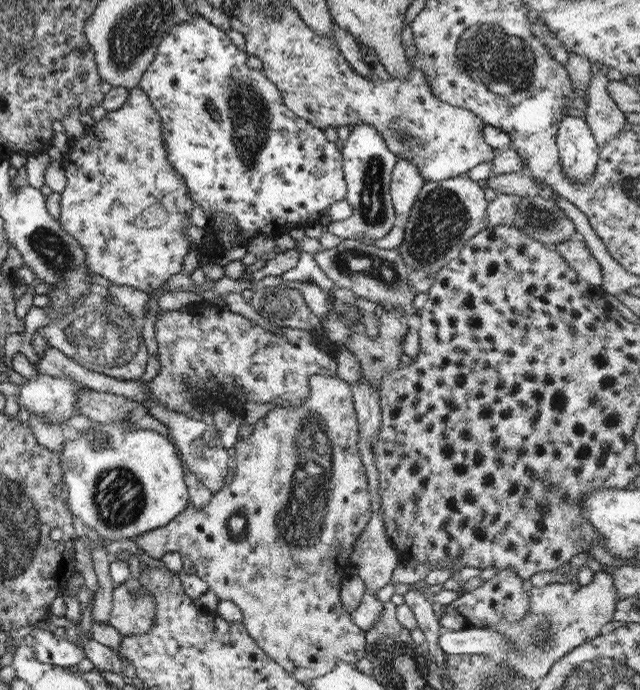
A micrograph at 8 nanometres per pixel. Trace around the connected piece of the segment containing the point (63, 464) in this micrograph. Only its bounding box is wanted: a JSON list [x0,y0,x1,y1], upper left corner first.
[58,419,188,539]

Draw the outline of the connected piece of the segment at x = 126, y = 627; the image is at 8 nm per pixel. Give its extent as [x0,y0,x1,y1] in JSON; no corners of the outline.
[108,575,156,637]

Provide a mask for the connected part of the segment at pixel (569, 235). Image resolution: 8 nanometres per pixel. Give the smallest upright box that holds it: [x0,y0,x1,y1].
[511,194,577,247]

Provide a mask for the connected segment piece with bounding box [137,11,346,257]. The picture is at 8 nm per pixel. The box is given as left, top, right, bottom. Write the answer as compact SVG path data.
M194 11L194 16L190 20L172 26L167 31L167 34L163 36L160 45L156 48L154 59L149 63L149 67L145 69L145 73L141 74L141 79L137 83L137 88L147 96L151 108L155 110L155 114L162 120L161 142L163 142L166 157L173 165L173 168L183 177L185 186L188 188L190 197L194 202L193 206L200 206L207 218L208 223L203 228L205 240L198 246L199 252L205 253L206 257L209 257L208 254L219 253L221 250L224 250L220 246L220 242L217 241L216 230L212 230L211 223L215 214L233 216L237 220L240 235L244 239L249 240L257 235L274 236L278 232L286 231L294 223L301 224L313 219L317 220L322 216L322 212L325 209L333 205L334 202L341 202L345 198L346 182L342 173L342 156L335 147L335 144L327 142L324 132L319 130L320 128L313 126L309 121L295 116L295 114L285 108L281 96L279 96L279 91L265 78L263 70L251 70L251 68L245 65L245 59L247 58L249 56L246 54L246 51L239 51L229 41L225 31L215 27L207 19Z

